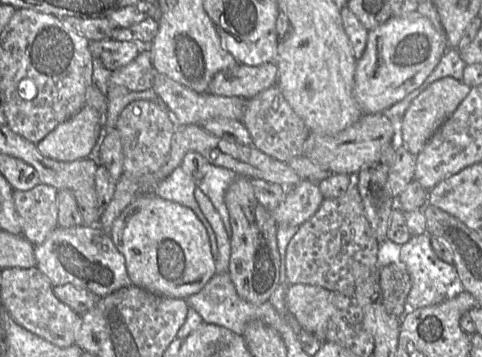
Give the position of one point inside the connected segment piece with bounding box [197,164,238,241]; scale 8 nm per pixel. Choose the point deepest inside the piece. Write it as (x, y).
(216, 181)

